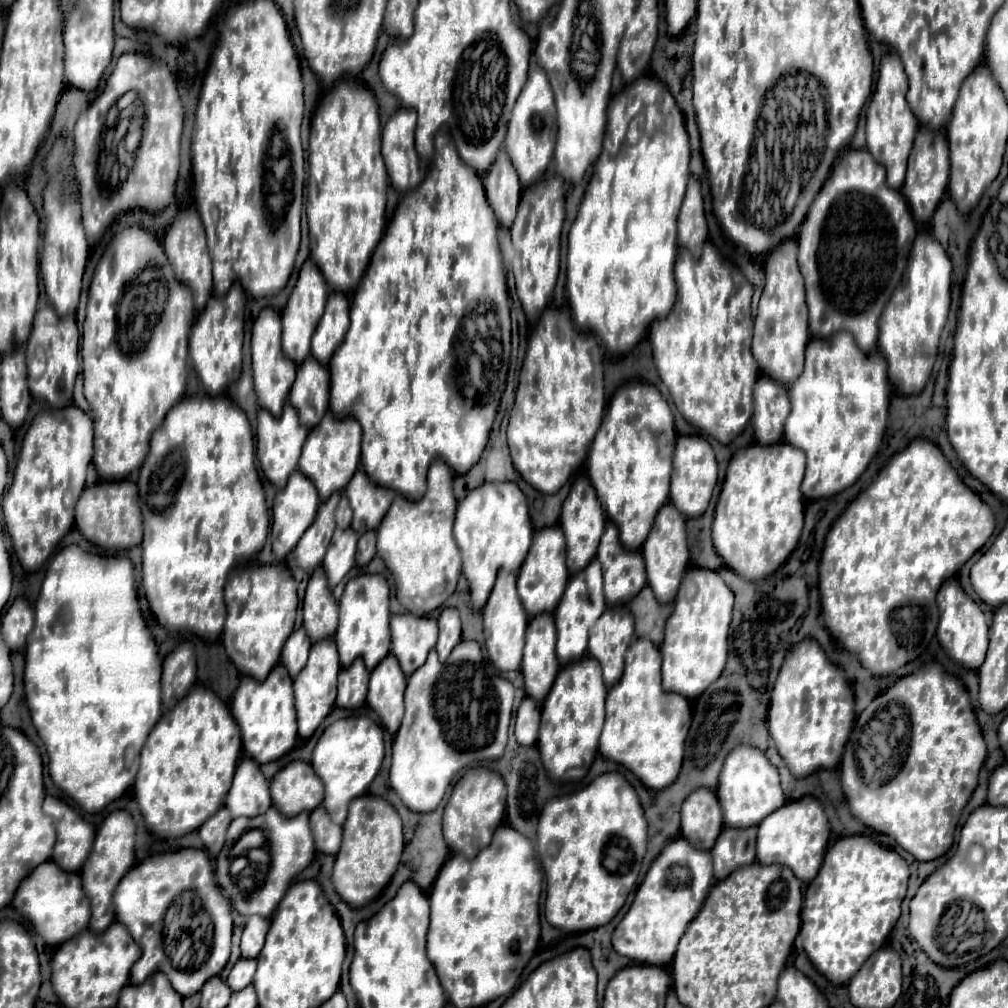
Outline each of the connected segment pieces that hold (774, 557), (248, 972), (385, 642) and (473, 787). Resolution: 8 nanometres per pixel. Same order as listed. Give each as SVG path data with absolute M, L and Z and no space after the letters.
M787 442L773 446L753 444L749 448L739 450L733 456L727 468L723 490L717 500L711 536L717 554L721 554L725 566L729 566L729 570L733 570L739 578L745 578L749 582L765 580L781 564L785 564L791 552L795 550L803 530L803 494L801 494L803 476L805 476L805 454L789 446Z
M239 960L235 966L233 966L233 970L231 970L231 974L229 974L229 978L227 978L227 984L229 984L229 988L231 990L243 990L245 986L249 986L251 982L253 982L253 974L255 974L255 960Z
M361 574L347 582L345 592L339 600L339 628L335 634L335 644L339 650L341 666L349 666L355 658L363 658L365 666L373 670L381 658L389 654L391 634L389 634L389 584L383 576Z
M485 768L469 770L453 788L451 798L443 814L443 836L451 852L475 858L493 836L493 830L503 822L505 816L505 782L497 772Z

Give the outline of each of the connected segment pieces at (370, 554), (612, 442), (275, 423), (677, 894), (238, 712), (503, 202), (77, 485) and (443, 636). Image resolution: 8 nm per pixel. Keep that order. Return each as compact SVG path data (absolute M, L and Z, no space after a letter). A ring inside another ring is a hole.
M373 530L359 536L359 542L357 542L357 564L359 566L367 566L375 558L375 552L377 552L375 542L377 542L377 538L375 538Z
M633 380L615 392L591 444L587 474L597 490L601 508L617 526L619 538L627 550L639 550L643 546L657 510L669 500L675 440L671 408L655 386Z
M285 404L281 418L273 418L269 412L259 410L259 428L257 428L257 458L261 464L263 474L267 476L267 480L277 486L277 488L285 488L285 482L289 478L291 472L297 470L297 462L301 456L301 446L305 444L309 430L303 428L299 424L297 412L291 404Z
M677 838L665 846L665 850L651 864L643 884L639 886L635 900L613 932L613 948L639 964L647 966L667 966L673 960L677 950L677 942L685 932L687 924L697 916L703 906L709 888L713 886L713 862L711 854L705 850L693 848L685 838ZM673 866L683 866L691 872L691 886L671 888L667 884L667 876Z
M275 666L265 682L257 682L249 676L243 676L233 696L231 714L241 730L243 750L249 758L253 758L257 764L267 764L285 756L297 742L293 680L287 674L285 666Z
M503 148L499 150L493 166L487 170L483 178L483 186L485 186L487 202L493 208L499 226L501 228L513 226L513 218L517 214L517 206L521 200L521 184Z
M79 408L43 412L29 426L13 484L3 498L3 518L15 554L27 572L37 572L59 540L73 528L77 498L85 488L87 466L93 458L93 420Z
M445 608L439 616L439 640L437 640L437 654L441 662L451 654L451 650L461 642L461 620L457 608Z

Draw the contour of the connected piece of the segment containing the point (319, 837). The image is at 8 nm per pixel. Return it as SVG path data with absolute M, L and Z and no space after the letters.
M321 806L311 812L311 830L315 838L315 848L321 854L337 854L341 846L343 828L337 826Z

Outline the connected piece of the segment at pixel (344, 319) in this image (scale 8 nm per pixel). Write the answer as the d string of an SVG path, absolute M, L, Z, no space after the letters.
M329 294L329 302L325 304L325 314L317 324L313 334L313 350L311 356L321 362L321 366L329 366L329 358L333 350L341 346L349 328L349 300L345 294Z

